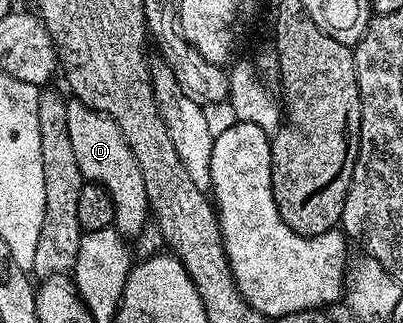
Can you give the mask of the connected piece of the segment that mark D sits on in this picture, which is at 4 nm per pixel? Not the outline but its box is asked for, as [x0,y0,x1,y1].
[66,98,152,238]

